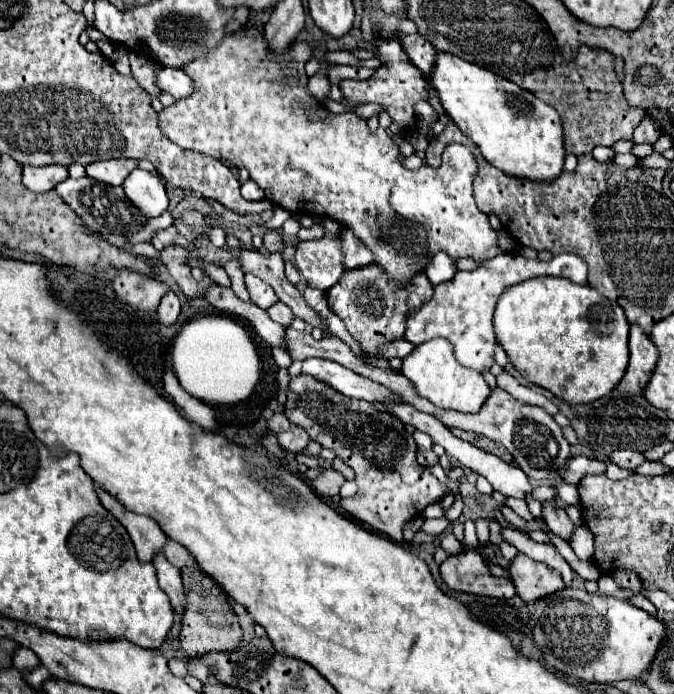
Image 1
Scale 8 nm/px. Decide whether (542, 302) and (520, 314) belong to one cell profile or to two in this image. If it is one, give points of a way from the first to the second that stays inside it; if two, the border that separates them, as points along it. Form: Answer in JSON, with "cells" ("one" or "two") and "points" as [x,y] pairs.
{"cells":"one","points":[[531,306]]}

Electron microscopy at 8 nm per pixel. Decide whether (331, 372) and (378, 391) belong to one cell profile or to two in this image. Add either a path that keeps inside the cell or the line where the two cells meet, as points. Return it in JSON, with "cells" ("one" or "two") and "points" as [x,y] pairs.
{"cells":"one","points":[[355,381]]}

